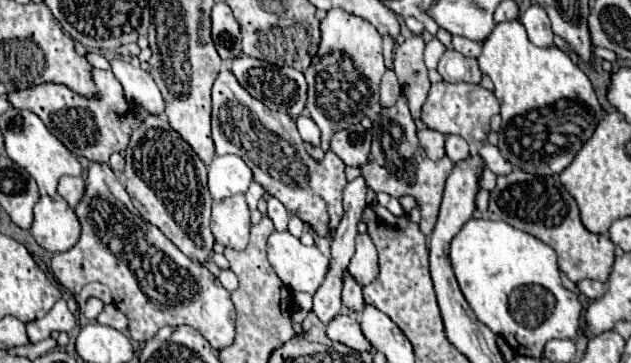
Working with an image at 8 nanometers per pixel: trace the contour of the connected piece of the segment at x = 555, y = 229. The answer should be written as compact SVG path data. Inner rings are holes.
M523 170L497 176L497 186L491 190L489 198L489 218L503 220L549 244L557 252L561 272L565 272L571 282L579 282L583 278L605 282L609 278L611 264L615 262L615 244L607 236L591 234L581 224L577 202L563 188L559 178L537 176Z

